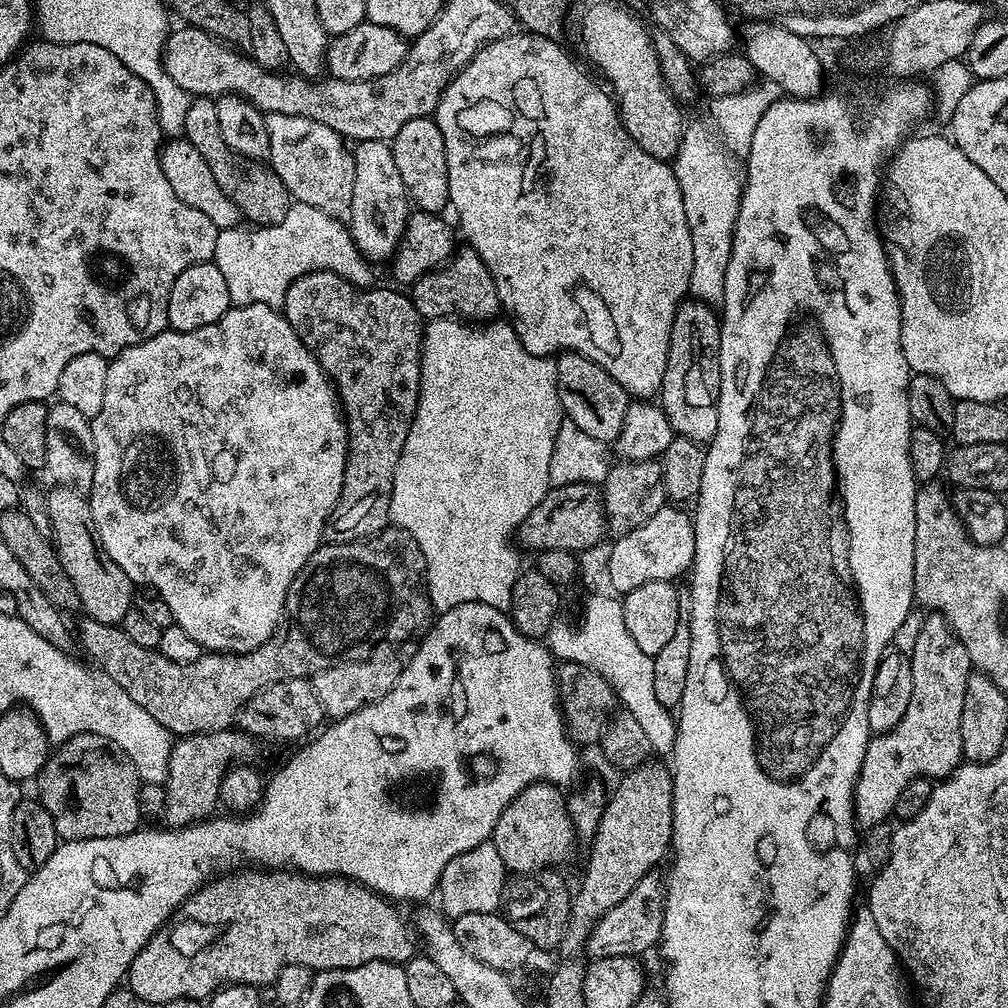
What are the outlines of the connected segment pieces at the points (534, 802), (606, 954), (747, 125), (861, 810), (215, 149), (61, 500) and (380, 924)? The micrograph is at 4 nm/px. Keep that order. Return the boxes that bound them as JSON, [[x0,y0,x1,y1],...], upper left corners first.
[[490,780,578,874],[586,871,666,960],[671,82,782,306],[852,614,973,829],[183,96,294,224],[46,486,134,625],[126,870,418,1006]]

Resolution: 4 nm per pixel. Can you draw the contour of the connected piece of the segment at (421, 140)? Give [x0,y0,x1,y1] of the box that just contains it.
[390,116,450,213]

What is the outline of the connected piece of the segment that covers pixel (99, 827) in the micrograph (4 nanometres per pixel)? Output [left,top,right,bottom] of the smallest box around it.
[37,732,142,841]

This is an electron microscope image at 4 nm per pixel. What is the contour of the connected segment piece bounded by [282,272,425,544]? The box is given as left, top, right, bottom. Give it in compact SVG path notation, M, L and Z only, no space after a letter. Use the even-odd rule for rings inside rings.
M308 272L305 276L299 276L294 283L286 290L282 311L284 317L294 326L298 338L310 350L310 354L320 364L320 369L326 373L332 386L336 390L336 399L340 401L340 411L344 417L344 425L348 431L348 457L346 458L346 470L344 471L344 481L342 482L342 494L338 498L336 508L332 512L332 517L328 520L327 531L330 533L330 540L333 544L348 544L352 540L358 540L365 536L376 536L389 527L390 498L394 490L394 470L398 466L398 458L402 446L406 442L406 434L412 425L412 419L416 416L416 403L420 397L420 351L424 345L424 325L419 310L414 306L411 295L404 296L395 287L379 288L355 288L346 278L342 278L333 272Z

